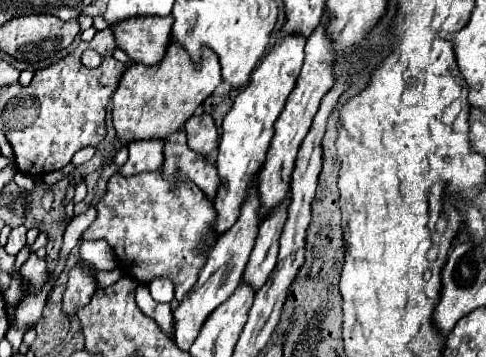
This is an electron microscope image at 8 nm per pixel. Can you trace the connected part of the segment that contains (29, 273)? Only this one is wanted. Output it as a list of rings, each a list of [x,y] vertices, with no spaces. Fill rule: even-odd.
[[[30,255],[28,257],[28,261],[20,267],[20,273],[22,273],[22,277],[30,283],[30,295],[32,293],[38,293],[40,291],[40,287],[50,279],[50,275],[48,275],[48,271],[46,271],[46,263],[44,263],[44,259],[38,259],[36,255]]]

